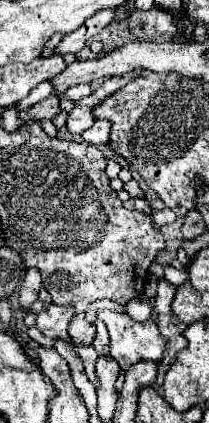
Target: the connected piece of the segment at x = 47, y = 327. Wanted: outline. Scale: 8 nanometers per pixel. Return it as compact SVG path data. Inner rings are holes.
M50 305L46 307L38 317L36 317L36 327L52 337L52 339L64 339L68 343L74 345L74 341L68 335L68 323L72 319L72 309L70 307L58 307L58 305Z

